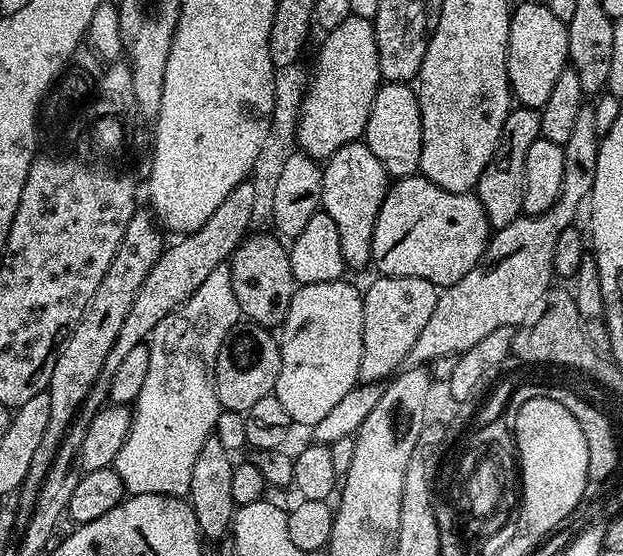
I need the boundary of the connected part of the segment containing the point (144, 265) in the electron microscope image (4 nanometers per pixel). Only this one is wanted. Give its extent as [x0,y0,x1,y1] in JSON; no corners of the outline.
[19,210,163,518]

